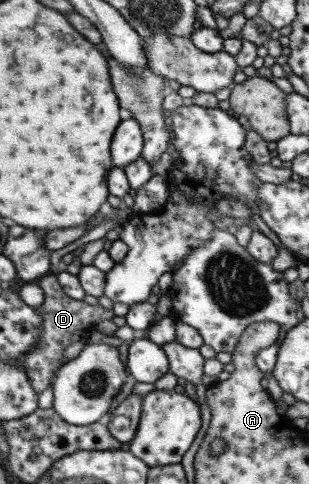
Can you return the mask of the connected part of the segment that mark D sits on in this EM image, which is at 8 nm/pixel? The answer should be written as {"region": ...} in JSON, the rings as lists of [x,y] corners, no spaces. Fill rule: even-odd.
{"region":[[[56,273],[44,275],[38,280],[37,285],[44,293],[44,302],[35,308],[42,317],[41,337],[37,345],[29,350],[29,354],[26,353],[25,357],[19,360],[19,364],[27,372],[31,387],[40,395],[46,388],[51,387],[52,377],[61,366],[66,347],[79,340],[86,341],[86,338],[96,330],[97,322],[112,320],[115,314],[112,309],[104,309],[98,303],[90,305],[83,300],[70,298],[60,286]]]}

